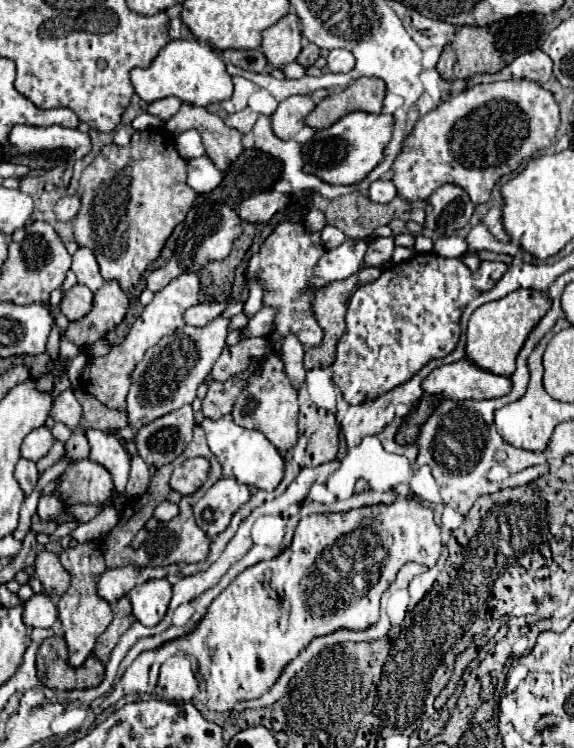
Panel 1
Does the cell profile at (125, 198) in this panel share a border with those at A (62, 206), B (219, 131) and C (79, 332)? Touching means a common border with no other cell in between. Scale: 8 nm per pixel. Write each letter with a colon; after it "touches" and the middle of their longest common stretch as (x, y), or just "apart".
A: touches (79, 207)
B: touches (168, 132)
C: touches (118, 283)

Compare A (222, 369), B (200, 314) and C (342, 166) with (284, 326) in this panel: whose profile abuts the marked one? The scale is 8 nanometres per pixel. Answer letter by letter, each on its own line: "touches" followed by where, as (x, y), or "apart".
A: touches (266, 344)
B: apart
C: apart

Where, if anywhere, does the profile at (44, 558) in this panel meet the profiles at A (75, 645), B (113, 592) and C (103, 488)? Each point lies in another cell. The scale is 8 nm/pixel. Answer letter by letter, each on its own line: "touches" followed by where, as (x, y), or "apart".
A: touches (69, 576)
B: apart
C: apart

